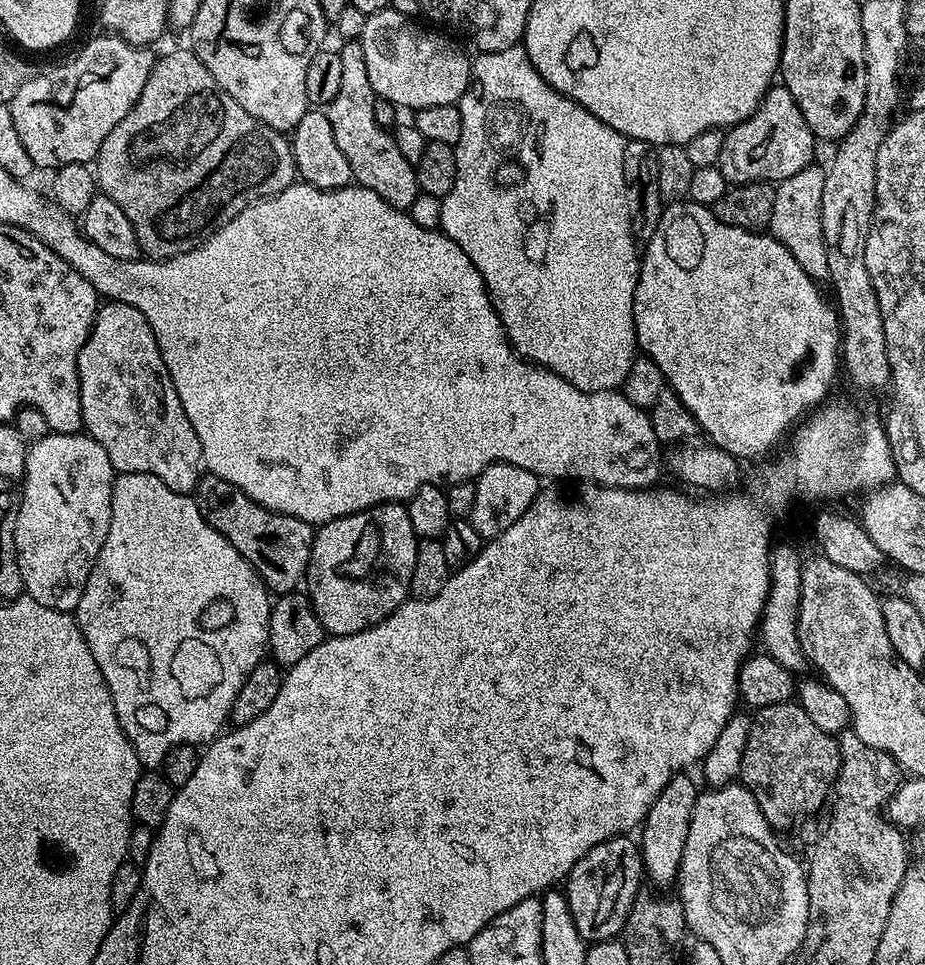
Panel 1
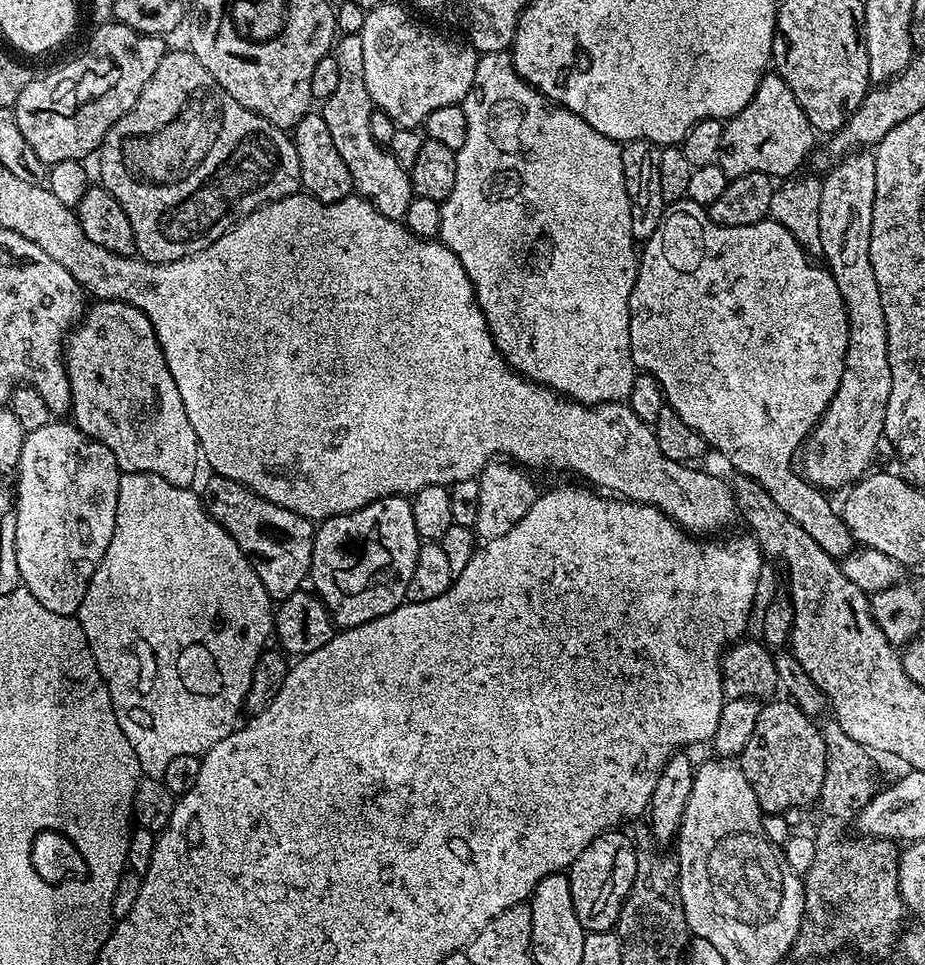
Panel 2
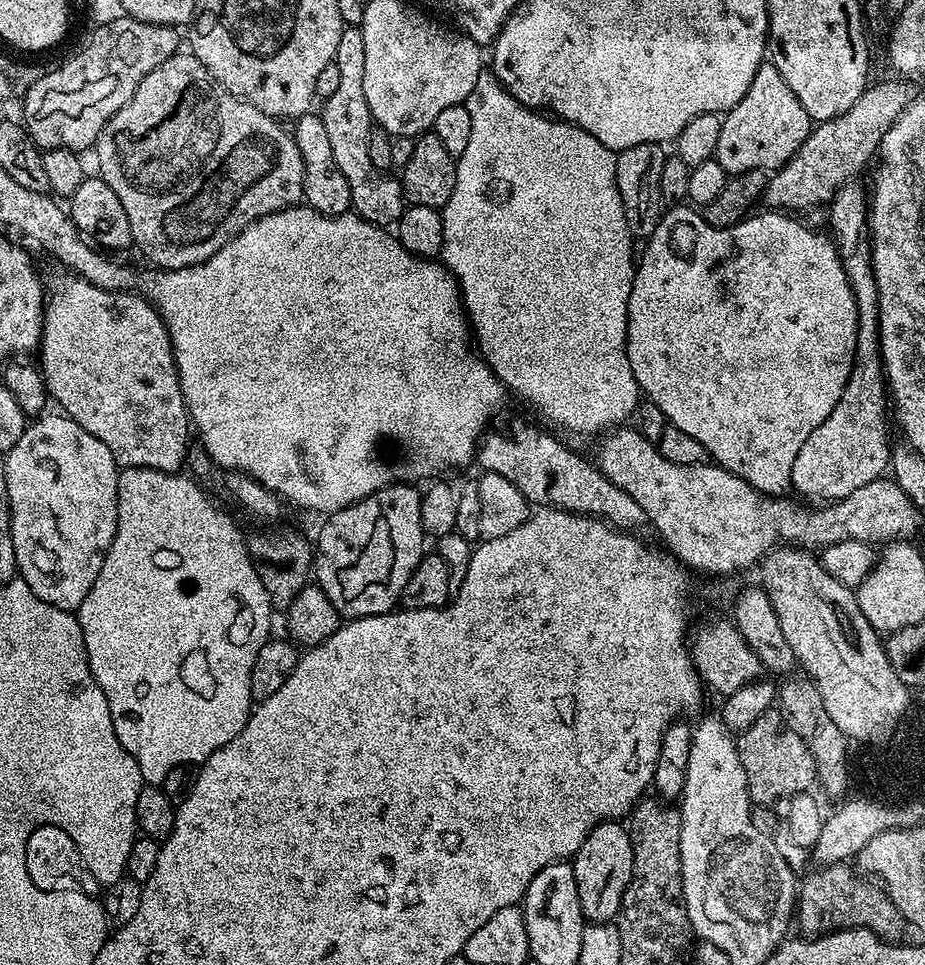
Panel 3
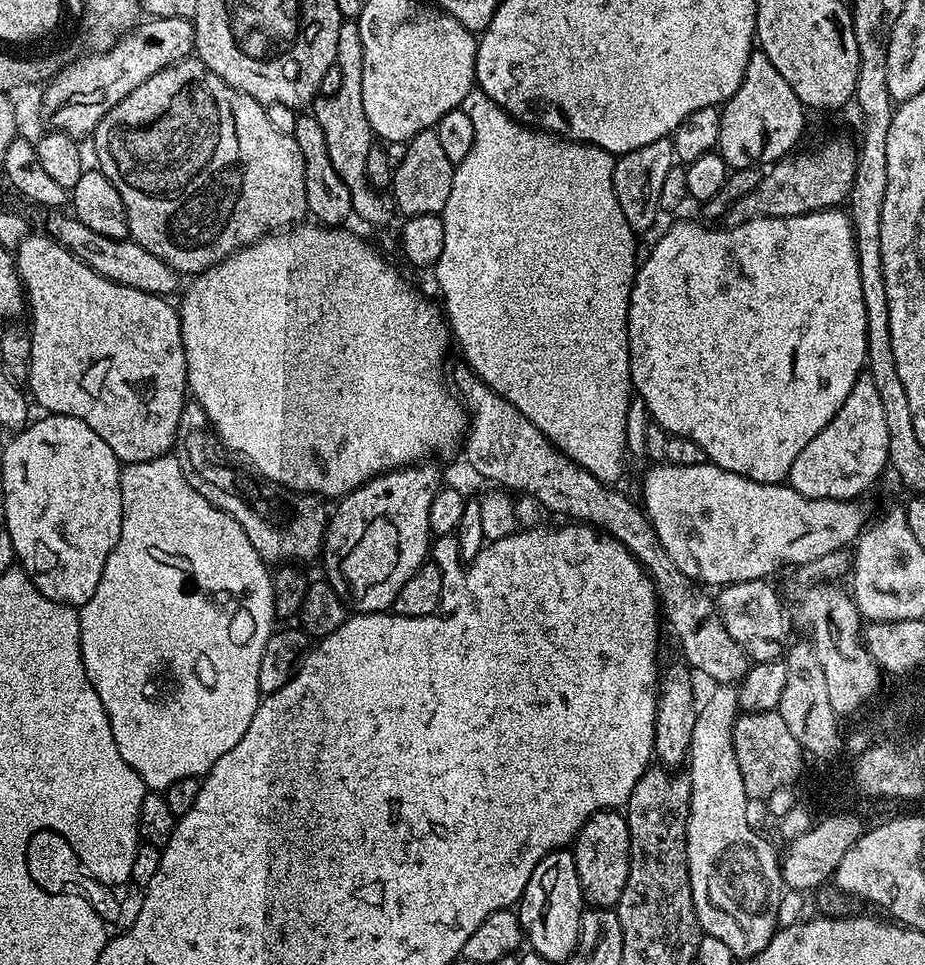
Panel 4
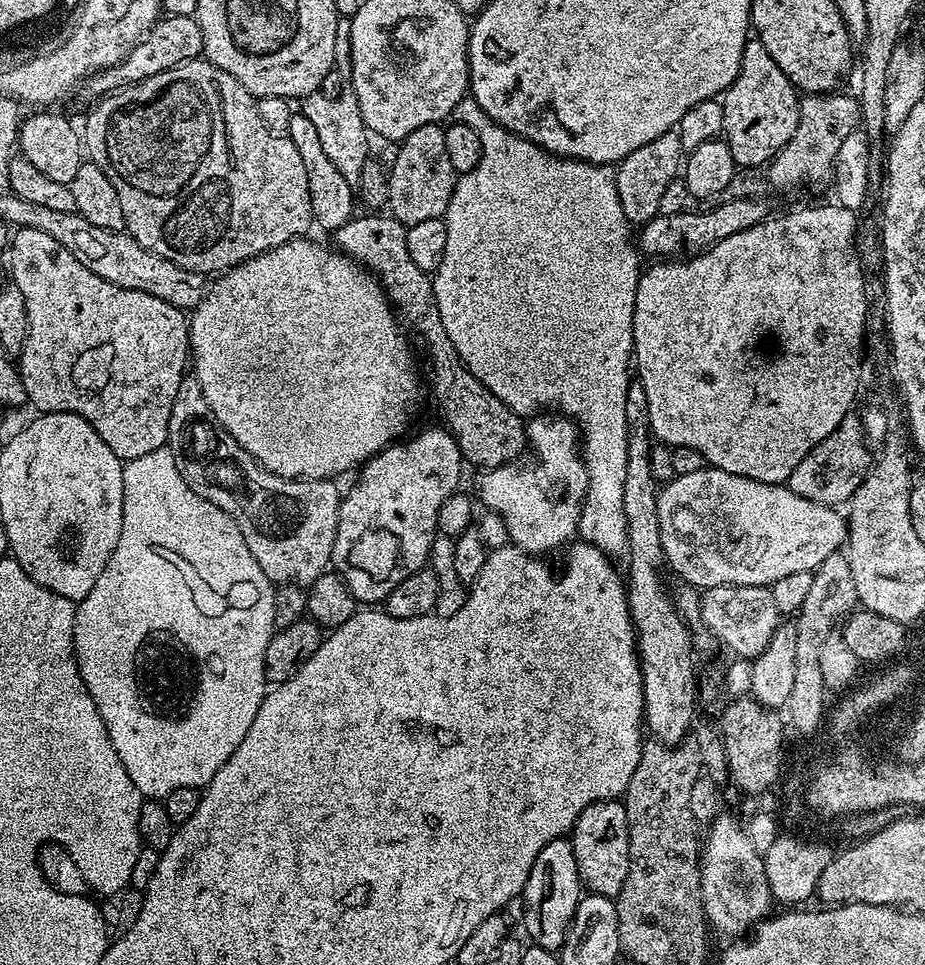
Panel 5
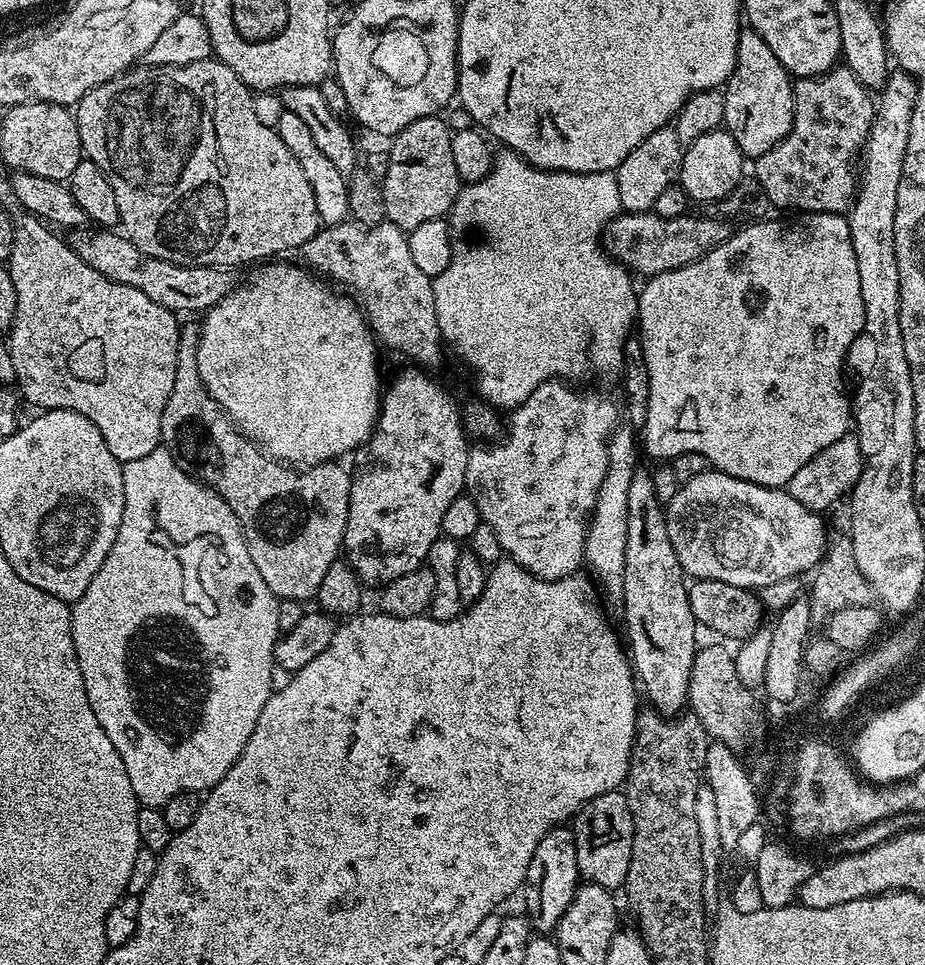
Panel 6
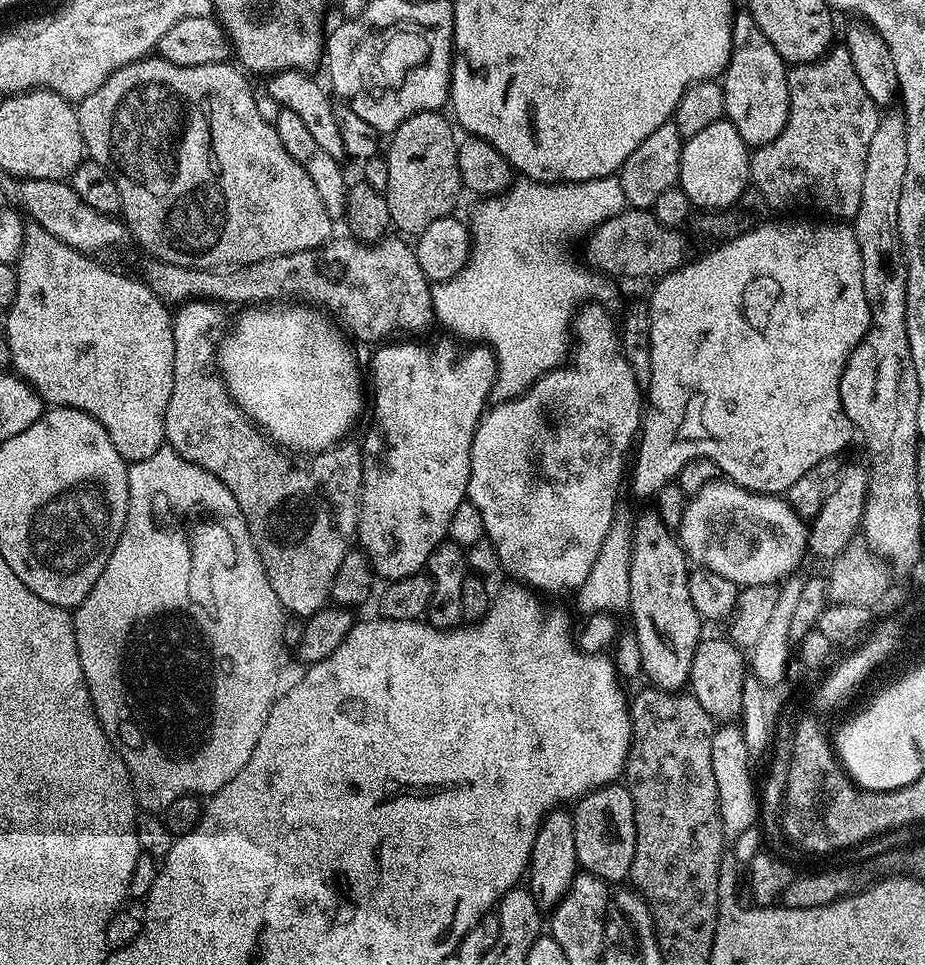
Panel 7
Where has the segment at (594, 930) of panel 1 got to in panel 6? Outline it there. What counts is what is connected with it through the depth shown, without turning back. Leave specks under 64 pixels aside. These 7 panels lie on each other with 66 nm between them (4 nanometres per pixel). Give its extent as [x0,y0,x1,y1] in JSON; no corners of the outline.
[574,791,634,890]

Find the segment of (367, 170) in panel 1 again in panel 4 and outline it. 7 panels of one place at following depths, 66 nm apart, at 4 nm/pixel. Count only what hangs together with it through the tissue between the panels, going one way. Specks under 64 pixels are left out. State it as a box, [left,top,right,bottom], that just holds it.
[310,20,398,228]

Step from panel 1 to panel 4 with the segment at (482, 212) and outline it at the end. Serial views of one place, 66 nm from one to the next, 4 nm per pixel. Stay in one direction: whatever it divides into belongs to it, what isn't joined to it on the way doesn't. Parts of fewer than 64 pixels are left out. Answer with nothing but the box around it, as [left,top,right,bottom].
[434,91,638,486]

